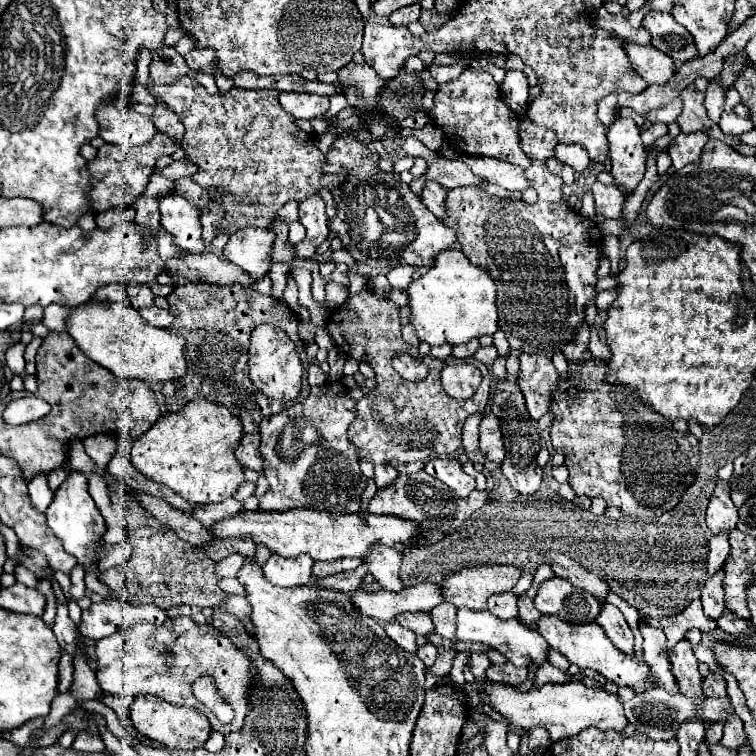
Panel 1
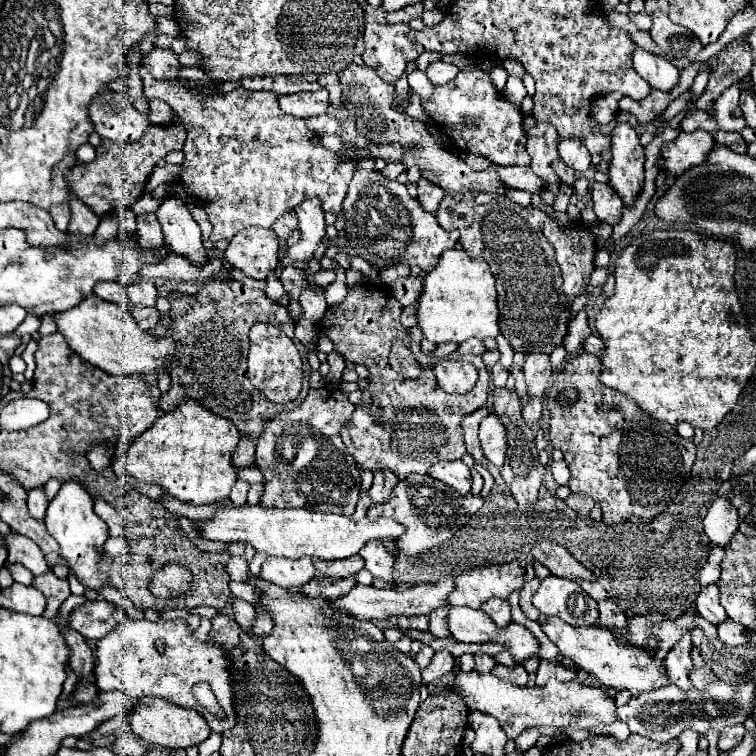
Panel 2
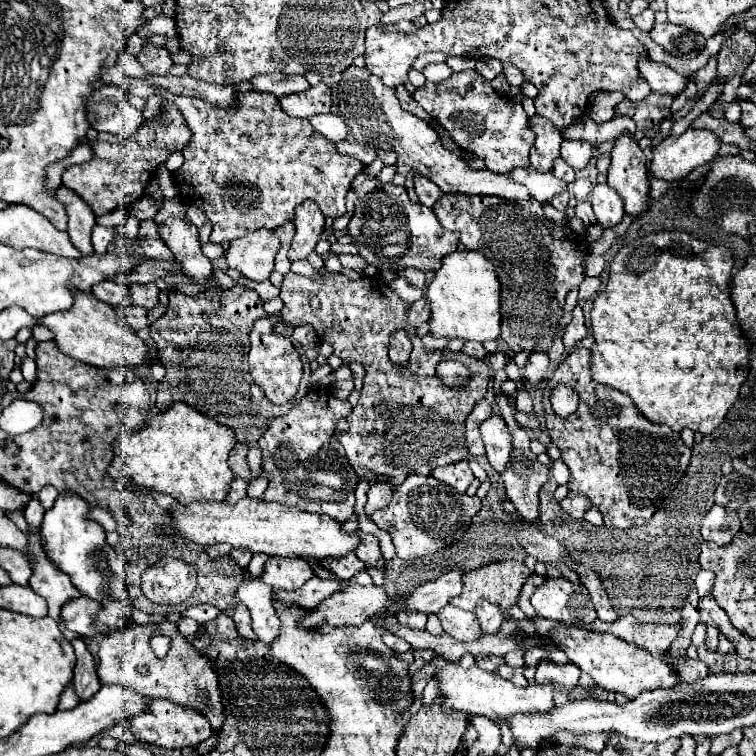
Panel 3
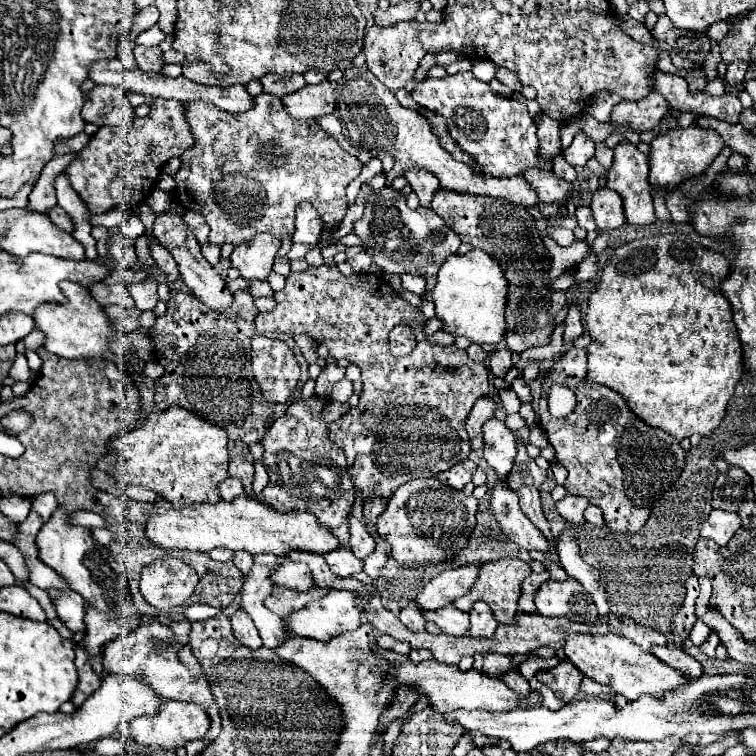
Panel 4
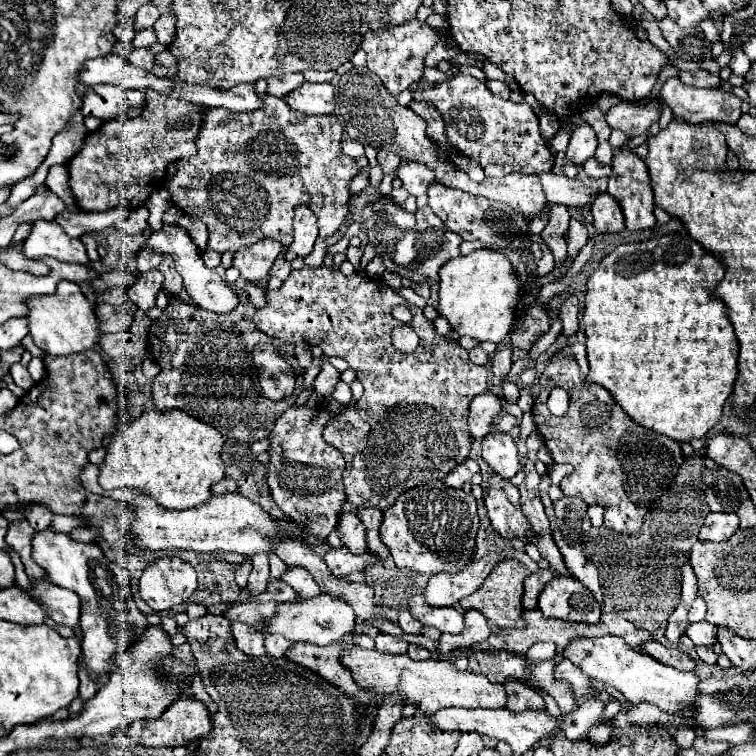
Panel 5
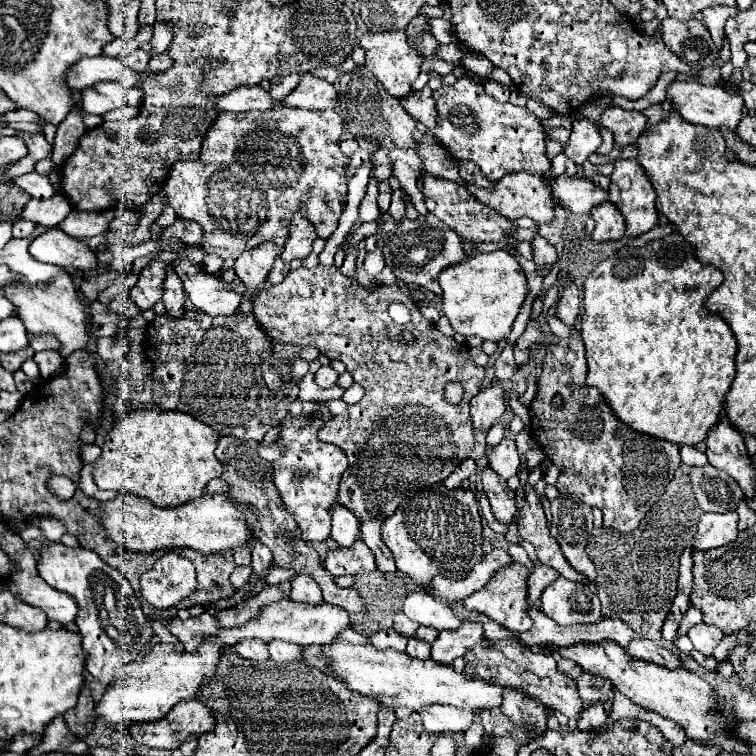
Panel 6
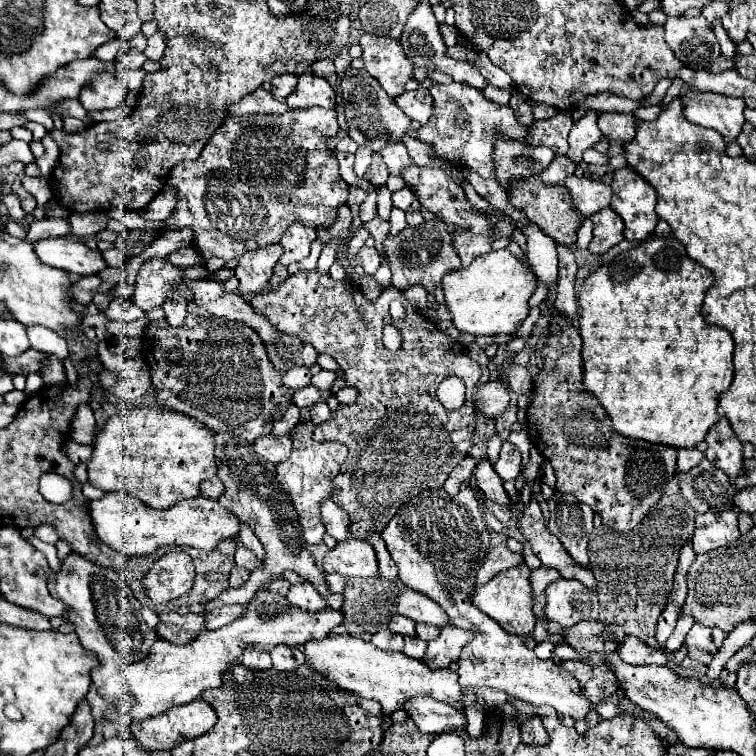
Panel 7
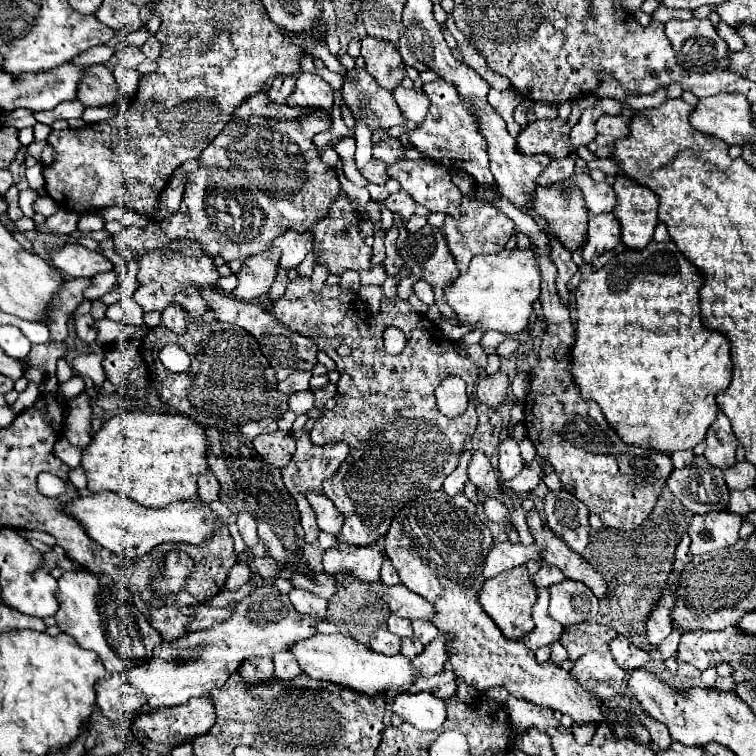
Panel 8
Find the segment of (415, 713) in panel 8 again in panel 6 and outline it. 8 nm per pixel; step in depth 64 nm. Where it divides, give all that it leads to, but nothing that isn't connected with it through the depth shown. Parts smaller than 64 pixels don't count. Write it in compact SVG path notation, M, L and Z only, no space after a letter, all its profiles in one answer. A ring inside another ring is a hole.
M428 706L420 710L420 718L422 718L422 726L428 732L440 734L440 732L464 732L474 718L474 712L468 710L460 710L460 708L452 708L452 706Z

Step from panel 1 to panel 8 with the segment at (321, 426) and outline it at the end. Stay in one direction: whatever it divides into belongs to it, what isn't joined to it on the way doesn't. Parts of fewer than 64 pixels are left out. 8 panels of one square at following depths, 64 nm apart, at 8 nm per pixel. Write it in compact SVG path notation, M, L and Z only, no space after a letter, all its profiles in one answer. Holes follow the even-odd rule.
M298 430L292 436L296 440L296 454L290 460L290 464L286 468L282 468L282 478L284 478L284 484L288 486L288 492L292 494L292 498L296 498L296 504L298 504L298 510L300 510L300 522L302 522L302 528L306 532L306 542L316 542L320 528L316 524L316 514L312 512L312 508L310 508L310 504L306 500L306 492L308 490L320 492L322 482L328 476L332 476L338 470L338 466L344 462L344 458L348 456L348 446L346 444L324 444L324 446L316 446L316 444L312 444L310 434L306 430Z

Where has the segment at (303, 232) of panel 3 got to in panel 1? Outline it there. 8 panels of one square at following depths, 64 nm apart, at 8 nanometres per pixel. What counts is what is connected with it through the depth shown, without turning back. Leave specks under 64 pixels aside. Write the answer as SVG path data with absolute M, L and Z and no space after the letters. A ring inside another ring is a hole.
M316 194L304 202L300 202L300 222L306 228L306 238L304 242L294 246L296 258L312 258L316 248L320 246L322 240L328 238L328 220L326 220L326 204L324 200Z

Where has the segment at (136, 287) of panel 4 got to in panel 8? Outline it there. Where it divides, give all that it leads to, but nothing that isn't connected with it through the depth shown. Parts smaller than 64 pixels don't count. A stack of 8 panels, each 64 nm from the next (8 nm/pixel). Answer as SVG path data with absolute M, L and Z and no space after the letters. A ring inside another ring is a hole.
M150 220L148 226L138 228L138 226L128 226L122 230L122 234L114 236L116 242L116 252L120 248L134 248L128 250L128 258L136 258L140 264L138 270L138 282L140 288L134 294L134 300L142 306L144 312L158 310L162 312L170 304L180 304L186 306L186 314L192 320L200 320L208 312L208 304L202 298L204 288L218 288L218 270L212 264L212 258L204 252L202 244L194 240L168 240L164 232L160 230L160 222ZM176 248L186 248L186 254L178 254Z

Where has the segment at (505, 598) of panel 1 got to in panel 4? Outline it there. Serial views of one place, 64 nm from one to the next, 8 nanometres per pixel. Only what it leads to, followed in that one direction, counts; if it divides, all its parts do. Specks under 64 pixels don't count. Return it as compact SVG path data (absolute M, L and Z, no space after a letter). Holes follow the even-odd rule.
M476 602L470 610L470 638L492 638L498 622L494 620L492 612L488 612L488 606L484 602Z

